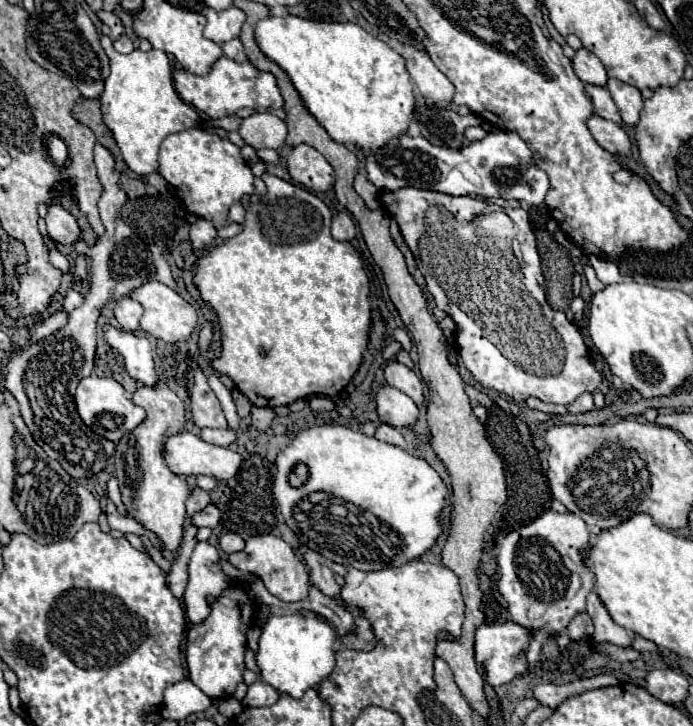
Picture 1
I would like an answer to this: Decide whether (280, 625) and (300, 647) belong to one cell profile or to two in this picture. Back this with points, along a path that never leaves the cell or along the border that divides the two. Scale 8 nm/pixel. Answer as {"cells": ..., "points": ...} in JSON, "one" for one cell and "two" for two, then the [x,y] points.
{"cells":"one","points":[[290,634],[299,645]]}

